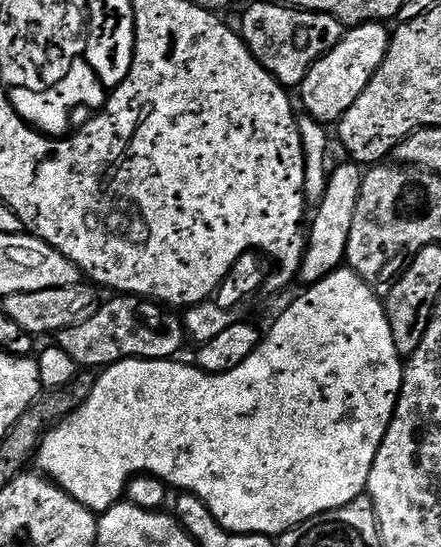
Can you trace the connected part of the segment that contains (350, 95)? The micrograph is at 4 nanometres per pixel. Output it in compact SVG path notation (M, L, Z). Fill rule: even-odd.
M385 23L365 24L349 29L331 52L320 57L302 79L300 93L305 115L323 126L333 125L342 119L352 102L364 94L364 86L380 70L390 45L391 29ZM331 123L331 124L330 124Z

